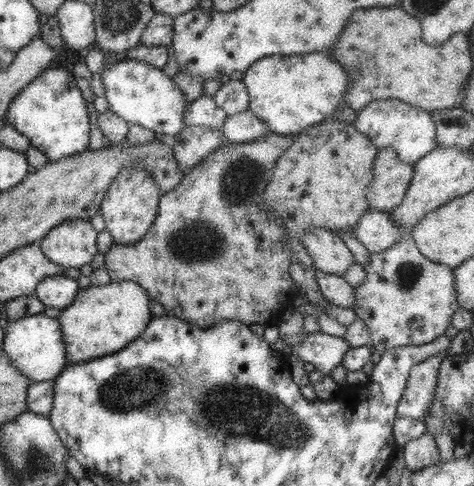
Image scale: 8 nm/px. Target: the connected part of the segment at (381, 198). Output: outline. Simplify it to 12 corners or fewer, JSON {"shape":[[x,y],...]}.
{"shape":[[379,149],[365,190],[369,208],[386,212],[403,201],[413,164]]}

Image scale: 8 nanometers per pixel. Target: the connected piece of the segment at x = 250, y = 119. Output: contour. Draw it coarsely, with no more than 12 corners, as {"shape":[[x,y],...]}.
{"shape":[[250,110],[227,116],[221,128],[230,143],[265,137],[269,128]]}

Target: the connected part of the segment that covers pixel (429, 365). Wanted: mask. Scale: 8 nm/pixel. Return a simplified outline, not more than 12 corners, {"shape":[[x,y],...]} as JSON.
{"shape":[[451,348],[411,368],[397,417],[422,419]]}

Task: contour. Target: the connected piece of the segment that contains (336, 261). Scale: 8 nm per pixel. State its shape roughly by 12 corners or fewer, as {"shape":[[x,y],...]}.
{"shape":[[312,227],[301,239],[317,270],[342,277],[355,263],[342,237]]}

